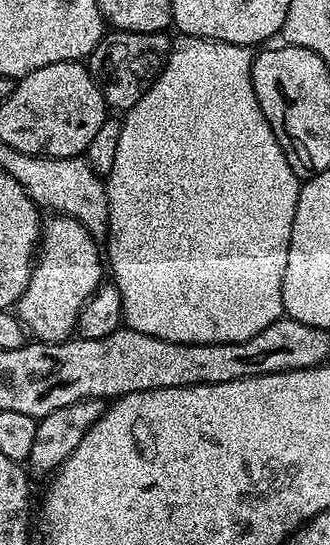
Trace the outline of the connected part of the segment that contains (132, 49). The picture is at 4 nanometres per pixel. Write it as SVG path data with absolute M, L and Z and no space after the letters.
M109 32L100 40L98 47L86 58L86 64L92 77L104 96L104 102L109 110L127 111L142 99L142 95L158 79L168 61L170 37L162 33L121 33Z

